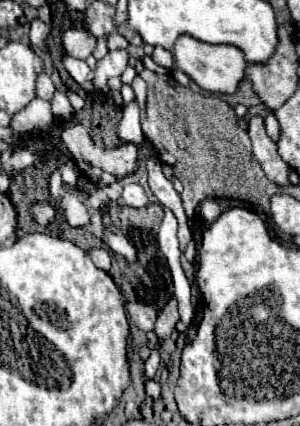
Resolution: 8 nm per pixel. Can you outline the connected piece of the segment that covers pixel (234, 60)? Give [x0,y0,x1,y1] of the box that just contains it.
[172,35,246,95]

